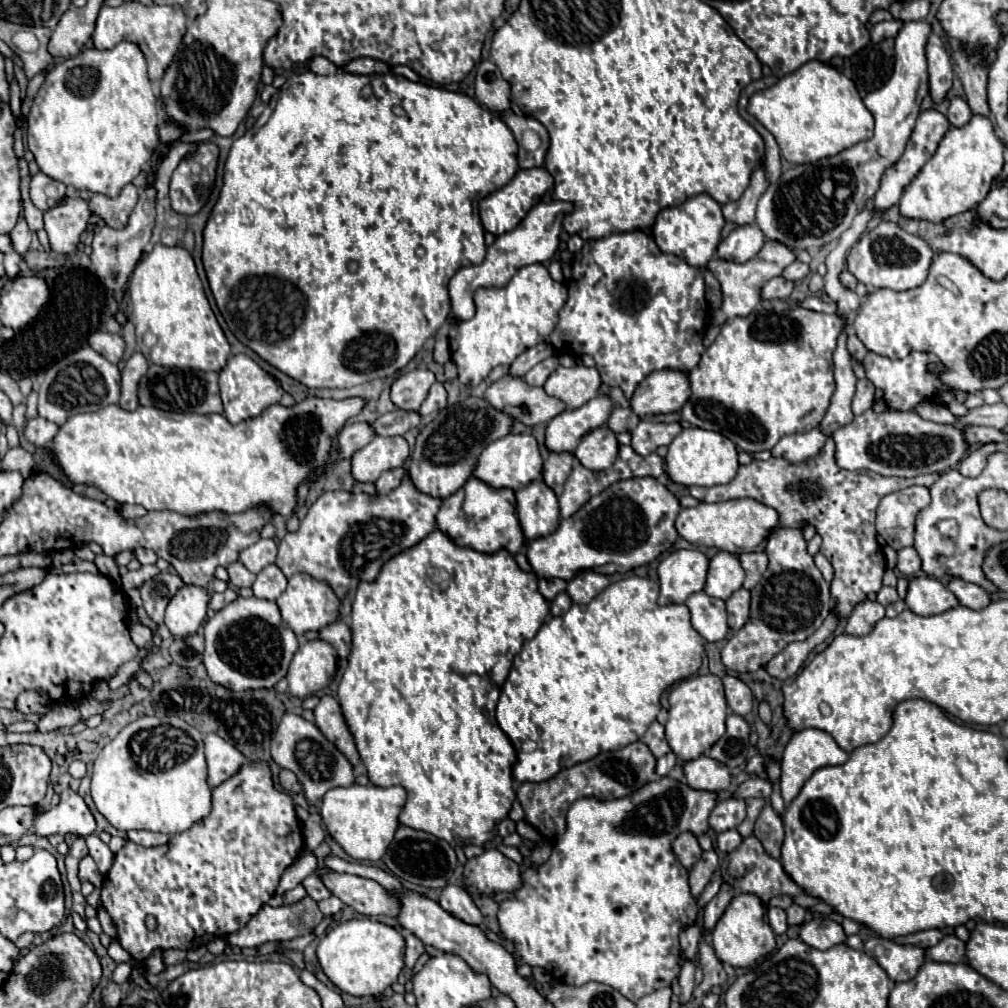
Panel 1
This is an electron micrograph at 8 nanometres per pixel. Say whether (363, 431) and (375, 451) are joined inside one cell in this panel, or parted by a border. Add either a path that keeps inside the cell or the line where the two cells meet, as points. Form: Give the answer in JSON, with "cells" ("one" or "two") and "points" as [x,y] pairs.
{"cells":"two","points":[[352,458],[352,456],[357,451],[360,451],[363,447],[365,447],[365,445],[368,445],[378,434]]}

